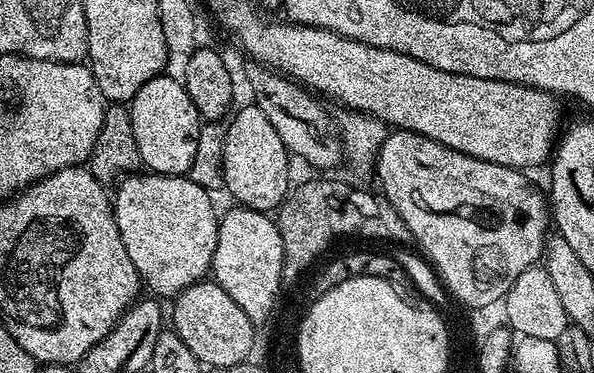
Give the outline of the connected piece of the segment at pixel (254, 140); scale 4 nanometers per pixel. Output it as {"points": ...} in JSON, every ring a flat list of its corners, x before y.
{"points":[[254,105,236,110,226,124,225,157,223,158,223,187,240,207,271,213,287,198,287,146,277,137,277,129]]}

